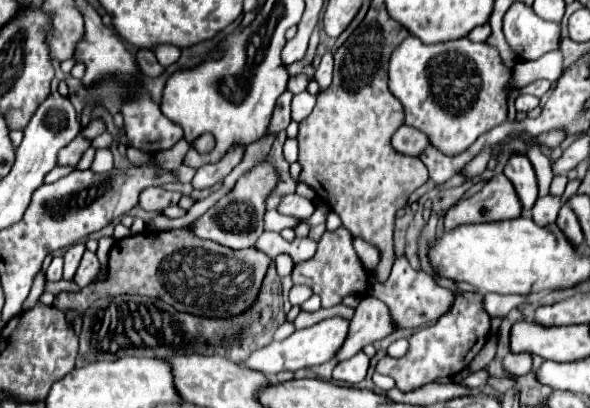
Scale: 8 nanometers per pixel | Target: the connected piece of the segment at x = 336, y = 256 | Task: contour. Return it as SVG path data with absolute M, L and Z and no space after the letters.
M338 228L334 232L324 232L322 238L318 240L318 250L310 260L298 262L294 272L292 272L292 282L294 284L304 284L310 286L314 294L322 298L322 306L330 308L340 304L348 296L366 296L372 280L372 272L362 264L360 256L356 254L352 246L352 236L346 228Z

